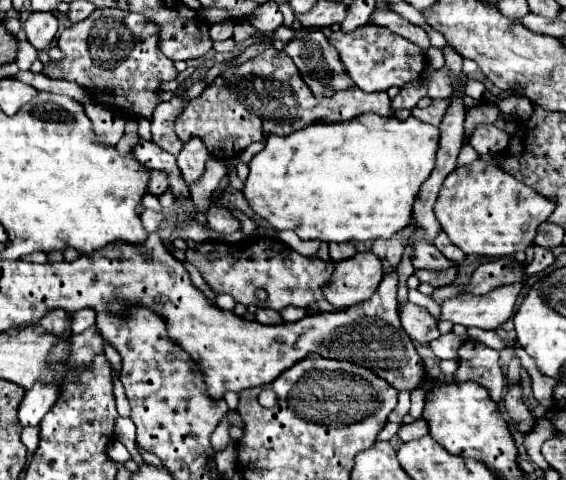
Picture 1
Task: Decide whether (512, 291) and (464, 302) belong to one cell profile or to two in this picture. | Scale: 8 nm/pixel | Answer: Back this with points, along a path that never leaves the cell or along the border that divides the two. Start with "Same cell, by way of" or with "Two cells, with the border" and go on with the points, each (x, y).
Same cell, by way of (489, 306)

